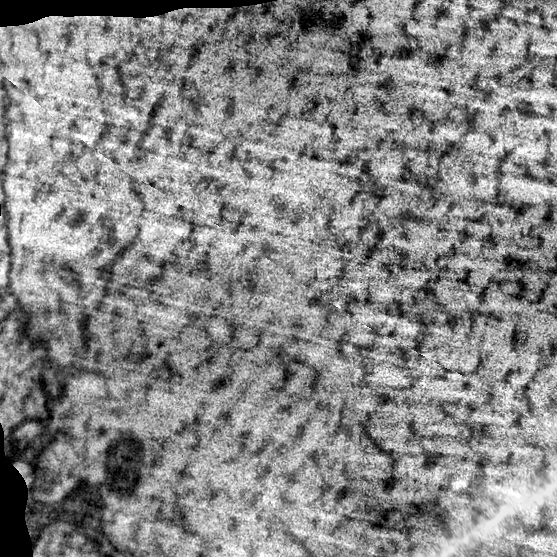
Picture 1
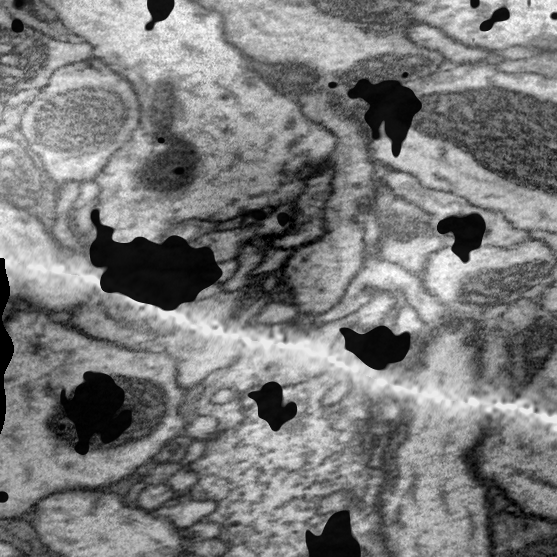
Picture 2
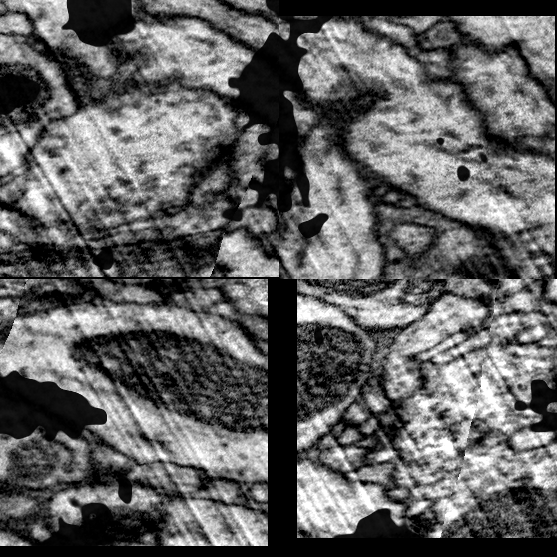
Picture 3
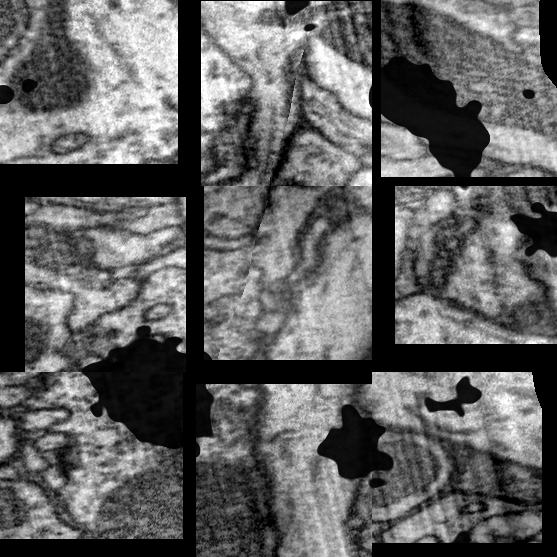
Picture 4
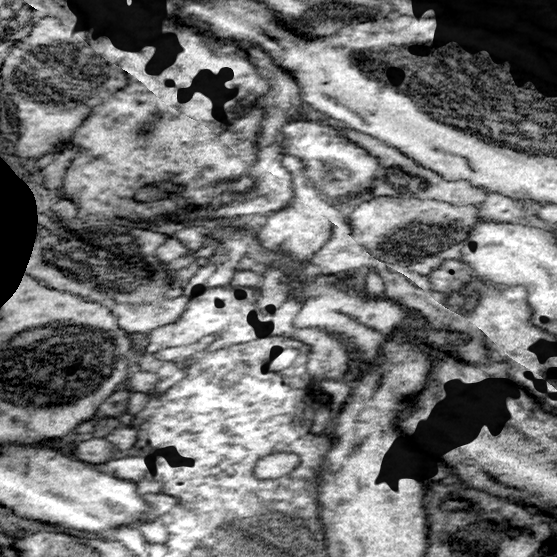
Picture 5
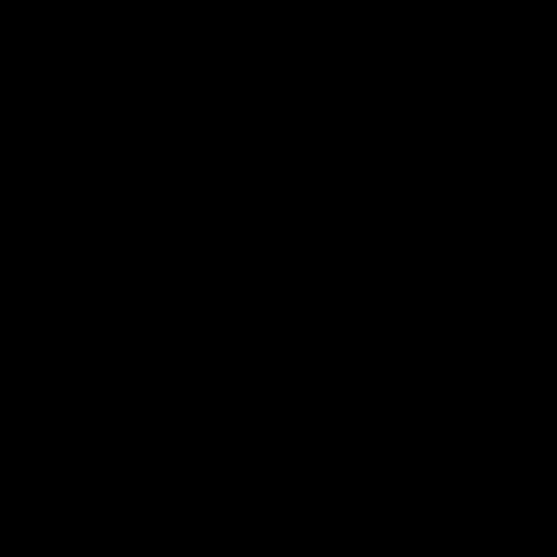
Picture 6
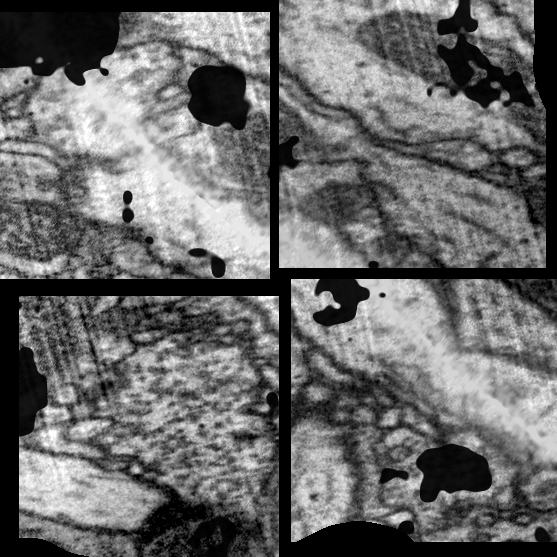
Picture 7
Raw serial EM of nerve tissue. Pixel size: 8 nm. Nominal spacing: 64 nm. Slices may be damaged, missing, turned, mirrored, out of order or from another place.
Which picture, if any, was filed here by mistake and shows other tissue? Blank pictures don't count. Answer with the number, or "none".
1

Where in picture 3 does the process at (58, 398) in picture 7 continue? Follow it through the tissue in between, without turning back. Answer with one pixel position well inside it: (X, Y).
(356, 416)

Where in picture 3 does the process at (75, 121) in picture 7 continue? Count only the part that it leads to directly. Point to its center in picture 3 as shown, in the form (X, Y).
(121, 161)

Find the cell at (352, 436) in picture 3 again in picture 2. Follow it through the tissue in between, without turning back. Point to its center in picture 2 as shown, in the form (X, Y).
(165, 471)

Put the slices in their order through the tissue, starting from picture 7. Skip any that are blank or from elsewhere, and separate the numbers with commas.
7, 3, 5, 2, 4

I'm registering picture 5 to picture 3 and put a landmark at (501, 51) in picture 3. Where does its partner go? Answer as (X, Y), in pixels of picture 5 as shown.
(508, 301)

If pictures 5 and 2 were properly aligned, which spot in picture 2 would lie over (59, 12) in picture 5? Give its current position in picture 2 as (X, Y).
(113, 86)

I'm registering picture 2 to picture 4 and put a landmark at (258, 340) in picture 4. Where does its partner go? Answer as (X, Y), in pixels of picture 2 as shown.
(373, 439)

